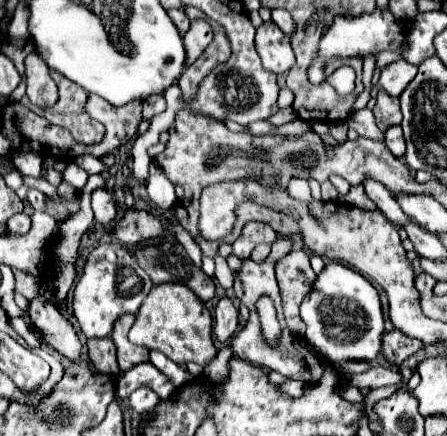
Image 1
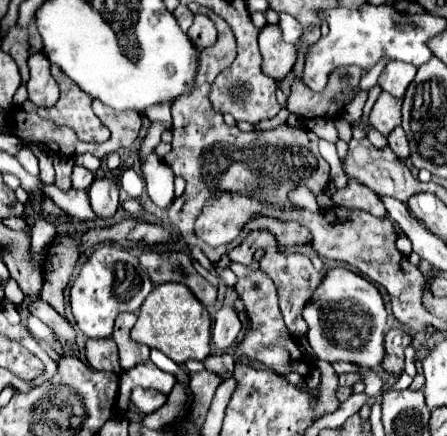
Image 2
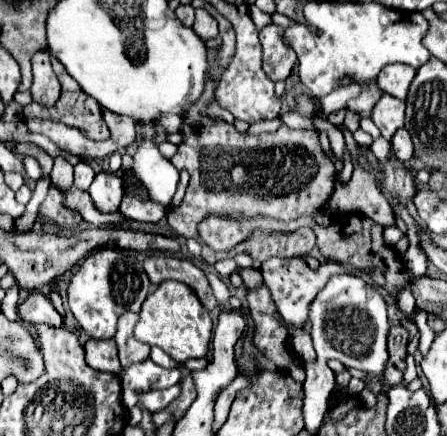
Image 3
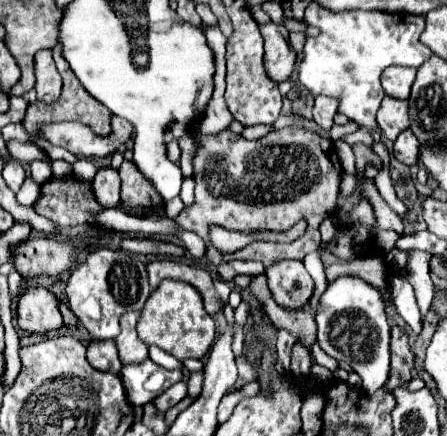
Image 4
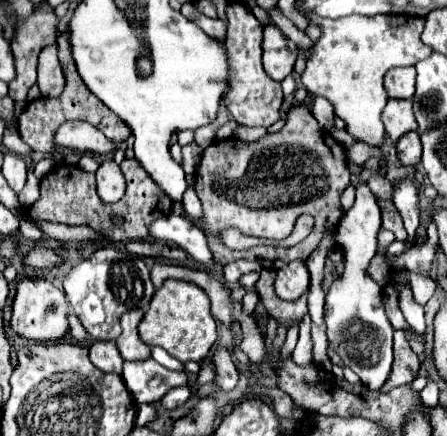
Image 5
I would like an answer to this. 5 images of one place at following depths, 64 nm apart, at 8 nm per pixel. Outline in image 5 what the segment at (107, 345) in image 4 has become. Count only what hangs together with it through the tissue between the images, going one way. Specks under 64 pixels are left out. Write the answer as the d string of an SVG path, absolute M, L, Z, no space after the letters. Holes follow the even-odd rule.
M92 342L90 346L90 362L102 372L122 372L122 356L114 342Z

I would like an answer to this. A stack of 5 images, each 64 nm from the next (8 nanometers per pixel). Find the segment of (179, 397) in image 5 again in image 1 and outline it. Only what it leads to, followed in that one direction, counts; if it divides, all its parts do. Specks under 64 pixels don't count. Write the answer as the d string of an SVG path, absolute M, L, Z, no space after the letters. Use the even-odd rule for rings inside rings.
M136 388L136 390L130 394L128 400L130 400L130 406L132 406L136 412L144 414L144 412L156 408L156 404L160 404L162 398L160 398L156 392L152 392L150 388Z

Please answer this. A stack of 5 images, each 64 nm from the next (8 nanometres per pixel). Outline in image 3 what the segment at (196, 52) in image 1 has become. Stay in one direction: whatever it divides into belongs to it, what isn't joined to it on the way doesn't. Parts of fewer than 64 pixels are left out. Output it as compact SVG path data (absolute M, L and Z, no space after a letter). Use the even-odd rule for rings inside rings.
M198 8L196 10L196 22L194 22L194 30L202 40L210 40L214 36L218 36L218 22L204 10Z

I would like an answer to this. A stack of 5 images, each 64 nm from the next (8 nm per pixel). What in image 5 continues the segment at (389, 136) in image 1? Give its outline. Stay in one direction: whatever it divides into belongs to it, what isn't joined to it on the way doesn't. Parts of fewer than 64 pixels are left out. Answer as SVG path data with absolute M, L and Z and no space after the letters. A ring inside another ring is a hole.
M408 132L404 134L398 142L398 158L404 166L416 166L420 164L420 154L422 154L422 146L420 146L420 138L418 132Z

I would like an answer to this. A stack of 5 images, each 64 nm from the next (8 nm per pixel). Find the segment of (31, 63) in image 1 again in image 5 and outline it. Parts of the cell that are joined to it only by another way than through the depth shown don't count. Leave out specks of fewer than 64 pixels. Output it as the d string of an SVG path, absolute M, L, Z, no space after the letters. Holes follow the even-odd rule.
M58 44L46 46L38 58L38 86L42 96L48 98L60 96L64 90L64 74L62 74L60 60L56 56L56 48Z

